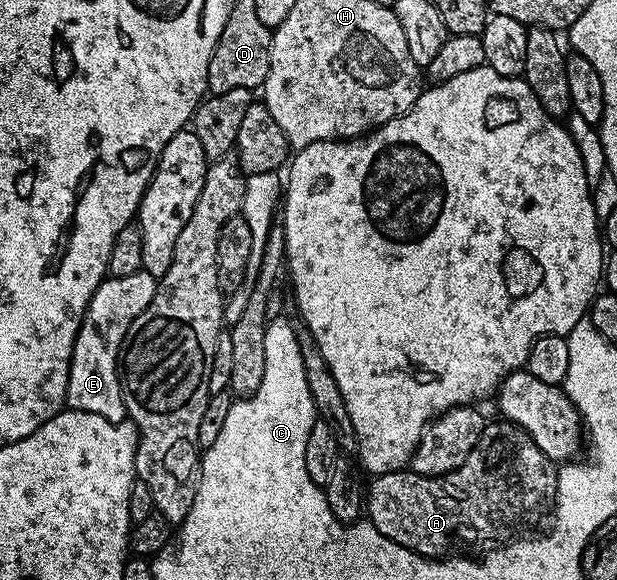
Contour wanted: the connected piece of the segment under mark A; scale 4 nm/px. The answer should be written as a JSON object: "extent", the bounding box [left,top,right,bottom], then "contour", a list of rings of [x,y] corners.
{"extent":[364,419,558,557],"contour":[[[498,419],[498,422],[487,424],[484,432],[480,435],[480,443],[476,443],[476,447],[472,447],[472,455],[468,455],[468,459],[464,459],[464,463],[460,463],[460,467],[456,467],[456,471],[445,473],[442,477],[432,477],[422,471],[411,471],[409,468],[400,467],[391,473],[380,473],[373,478],[374,481],[364,493],[364,513],[365,516],[374,524],[376,531],[380,531],[380,535],[384,535],[388,539],[392,539],[396,543],[400,543],[404,547],[408,547],[412,551],[416,551],[422,557],[445,557],[453,554],[455,551],[466,551],[469,545],[482,545],[489,537],[498,537],[501,533],[506,533],[525,513],[530,513],[533,509],[538,509],[546,500],[553,498],[558,491],[558,469],[555,462],[550,460],[548,455],[544,455],[544,451],[540,451],[540,447],[536,447],[536,443],[528,434],[518,425],[512,425],[505,419]]]}

